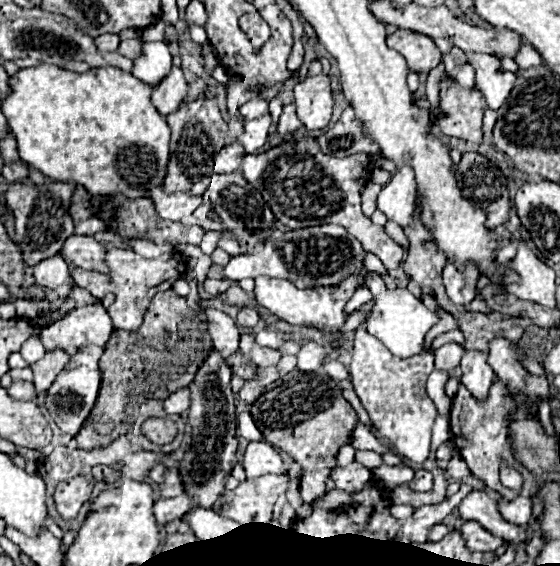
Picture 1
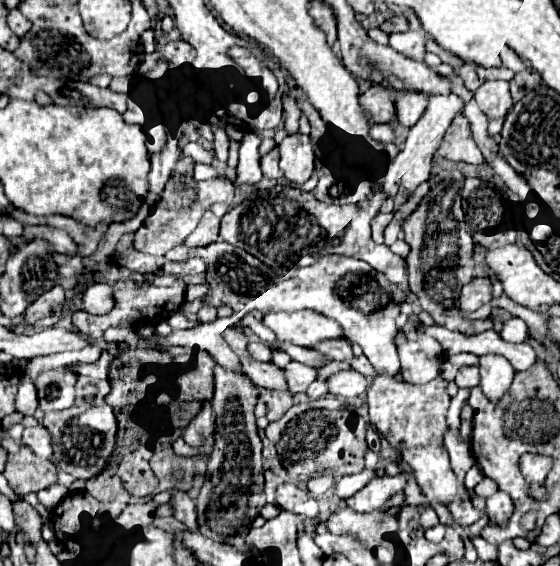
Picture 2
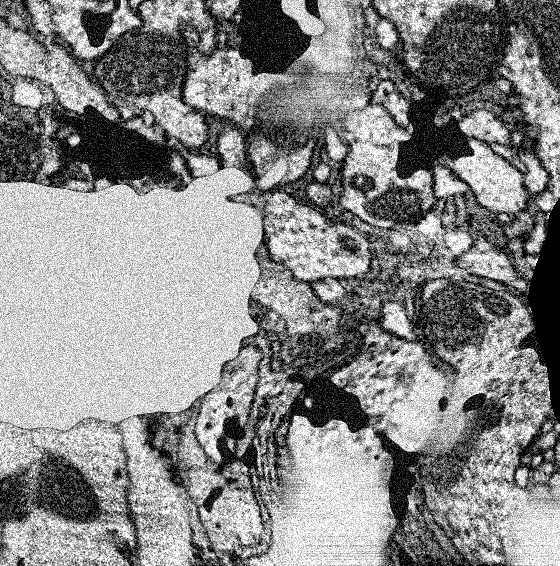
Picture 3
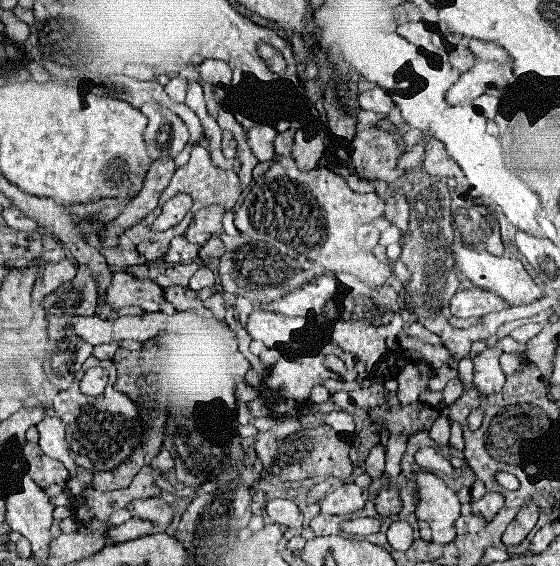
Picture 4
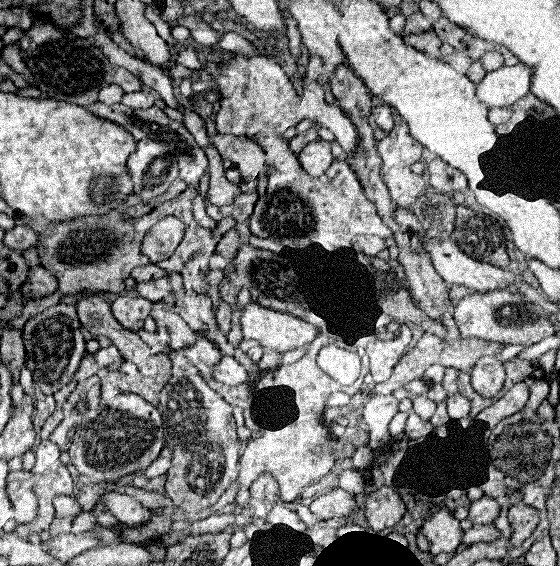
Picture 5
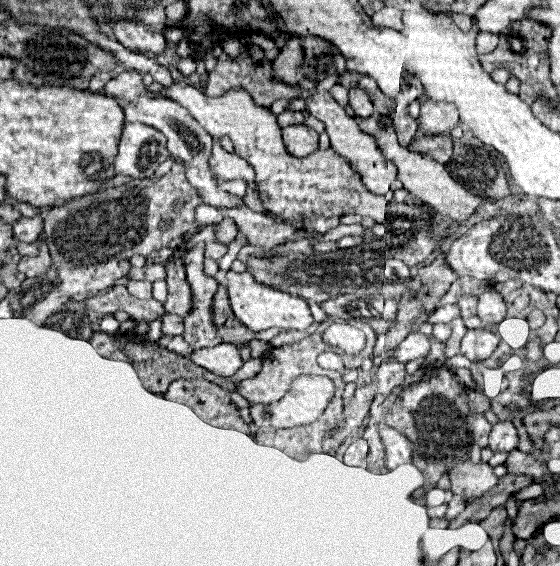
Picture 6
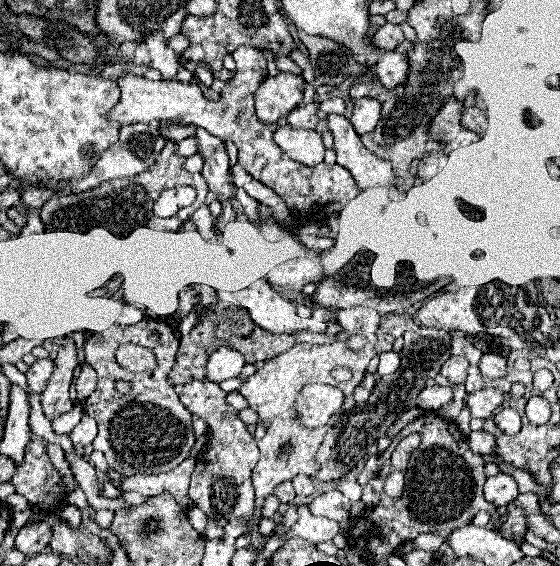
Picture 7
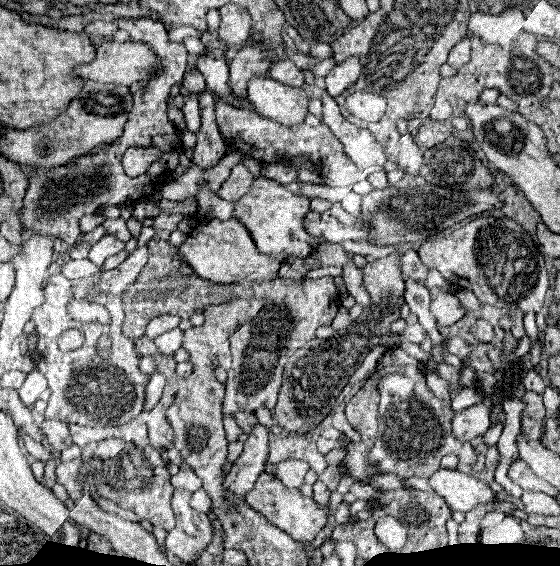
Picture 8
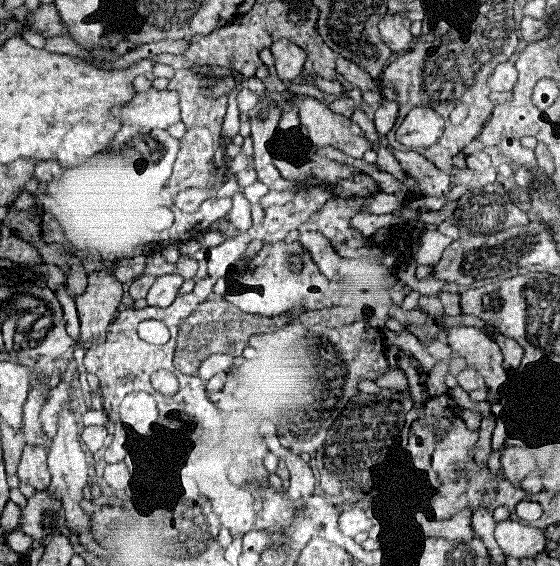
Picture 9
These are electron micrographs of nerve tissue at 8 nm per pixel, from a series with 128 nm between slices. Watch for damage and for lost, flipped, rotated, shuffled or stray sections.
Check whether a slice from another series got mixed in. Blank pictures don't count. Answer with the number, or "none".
3

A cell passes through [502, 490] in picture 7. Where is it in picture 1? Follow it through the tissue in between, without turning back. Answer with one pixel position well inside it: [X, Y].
[477, 507]

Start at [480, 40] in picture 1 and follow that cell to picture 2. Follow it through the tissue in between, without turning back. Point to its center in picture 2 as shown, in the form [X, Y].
[380, 64]

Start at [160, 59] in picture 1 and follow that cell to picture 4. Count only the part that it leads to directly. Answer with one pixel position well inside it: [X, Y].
[166, 137]

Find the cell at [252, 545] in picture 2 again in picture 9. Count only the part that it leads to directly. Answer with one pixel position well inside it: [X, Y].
[248, 561]

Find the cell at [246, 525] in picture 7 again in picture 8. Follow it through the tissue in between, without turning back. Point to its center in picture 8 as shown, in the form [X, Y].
[193, 533]

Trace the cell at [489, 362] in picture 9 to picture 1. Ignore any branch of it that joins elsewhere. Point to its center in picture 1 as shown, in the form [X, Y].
[478, 377]

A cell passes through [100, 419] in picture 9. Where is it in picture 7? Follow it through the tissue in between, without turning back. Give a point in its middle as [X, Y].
[63, 426]

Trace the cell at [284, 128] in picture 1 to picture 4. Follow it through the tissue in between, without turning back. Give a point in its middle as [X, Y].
[283, 147]

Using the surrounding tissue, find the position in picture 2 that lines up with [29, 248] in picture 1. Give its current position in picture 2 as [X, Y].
[25, 291]

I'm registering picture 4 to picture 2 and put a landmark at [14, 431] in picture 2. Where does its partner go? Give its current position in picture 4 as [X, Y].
[24, 419]

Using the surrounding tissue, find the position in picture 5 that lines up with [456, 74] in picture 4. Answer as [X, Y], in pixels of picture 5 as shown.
[467, 86]

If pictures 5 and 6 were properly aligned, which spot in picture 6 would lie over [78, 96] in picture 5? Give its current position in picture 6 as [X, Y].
[69, 80]

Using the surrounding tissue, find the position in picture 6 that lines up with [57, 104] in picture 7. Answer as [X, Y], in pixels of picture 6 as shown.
[51, 117]

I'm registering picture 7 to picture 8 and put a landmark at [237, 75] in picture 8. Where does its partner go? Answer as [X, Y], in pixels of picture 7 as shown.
[259, 116]

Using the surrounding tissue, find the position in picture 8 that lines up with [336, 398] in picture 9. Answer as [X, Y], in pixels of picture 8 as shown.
[291, 344]

